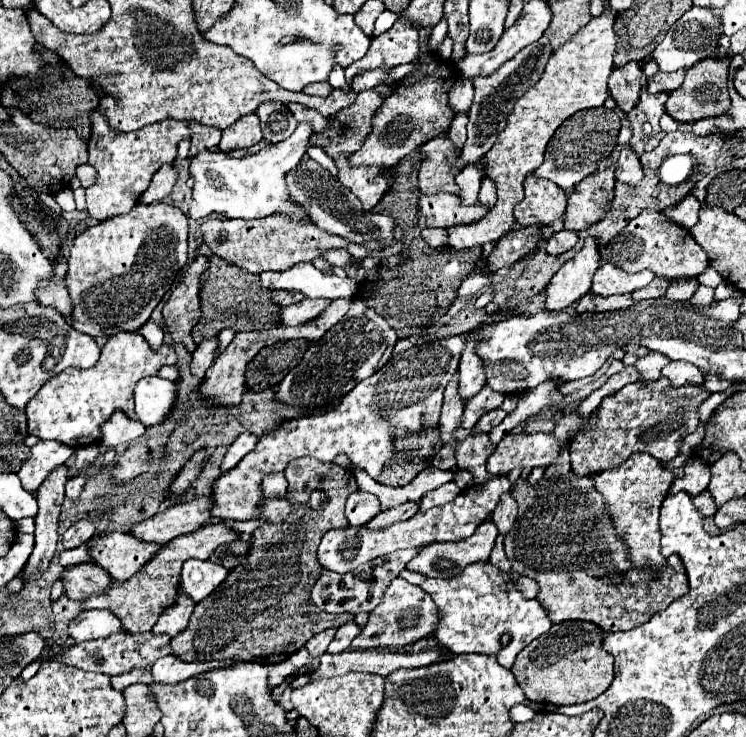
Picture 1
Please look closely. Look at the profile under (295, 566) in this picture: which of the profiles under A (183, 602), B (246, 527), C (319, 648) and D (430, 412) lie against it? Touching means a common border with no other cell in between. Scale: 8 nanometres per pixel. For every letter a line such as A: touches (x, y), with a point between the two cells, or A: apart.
A: touches (187, 624)
B: touches (256, 528)
C: touches (319, 632)
D: touches (299, 458)

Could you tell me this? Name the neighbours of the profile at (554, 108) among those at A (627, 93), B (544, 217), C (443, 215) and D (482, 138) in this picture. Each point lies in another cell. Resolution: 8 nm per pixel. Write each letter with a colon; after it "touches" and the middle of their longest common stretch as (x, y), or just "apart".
A: touches (607, 83)
B: touches (522, 197)
C: touches (467, 223)
D: touches (512, 108)

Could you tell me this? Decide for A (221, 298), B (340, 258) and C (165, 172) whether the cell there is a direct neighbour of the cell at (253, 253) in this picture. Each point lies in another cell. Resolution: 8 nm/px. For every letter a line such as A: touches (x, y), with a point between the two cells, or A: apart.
A: touches (236, 264)
B: touches (341, 249)
C: apart

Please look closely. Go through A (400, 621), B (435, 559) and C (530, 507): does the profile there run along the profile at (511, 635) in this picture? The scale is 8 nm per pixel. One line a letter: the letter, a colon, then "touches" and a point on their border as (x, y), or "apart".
A: touches (436, 608)
B: touches (462, 569)
C: touches (545, 609)

